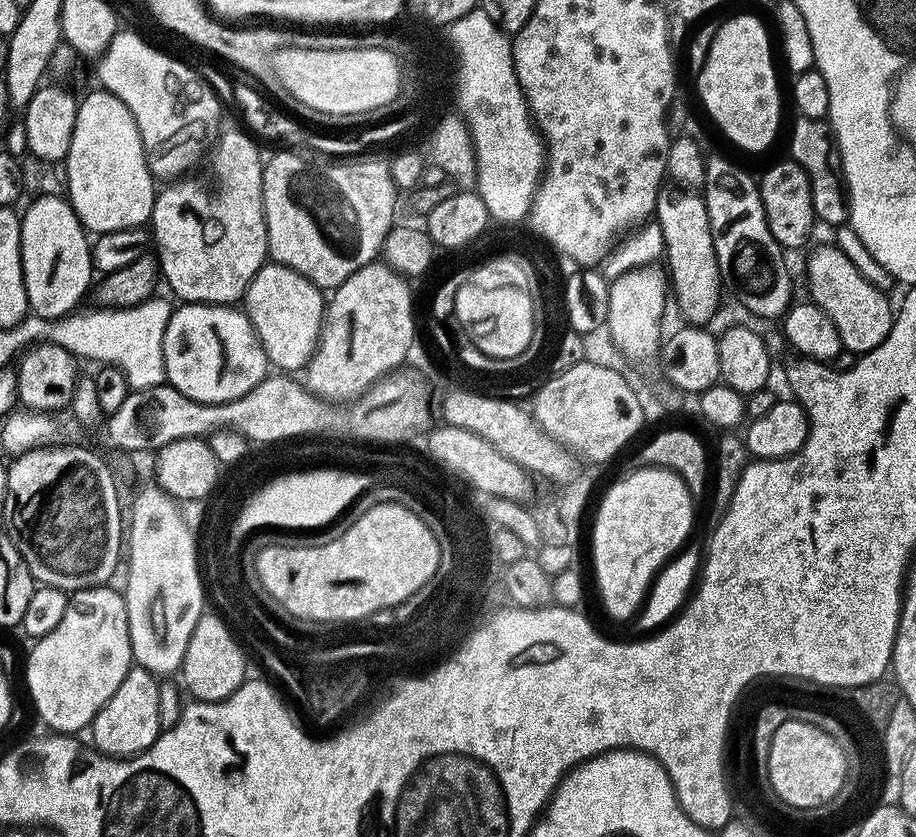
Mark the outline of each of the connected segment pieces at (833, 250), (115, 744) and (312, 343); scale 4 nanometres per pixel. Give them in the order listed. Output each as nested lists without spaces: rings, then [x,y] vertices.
[[[835,246],[820,248],[808,260],[808,292],[811,303],[817,304],[836,324],[840,343],[855,354],[874,350],[890,334],[894,319],[894,304],[881,289],[870,286],[862,274]]]
[[[139,666],[129,668],[118,690],[114,690],[114,694],[102,706],[102,710],[98,710],[98,714],[92,719],[90,733],[92,732],[91,743],[95,751],[103,752],[105,756],[131,758],[139,756],[155,743],[162,731],[160,686],[161,681],[156,673]]]
[[[265,262],[248,284],[242,304],[269,361],[288,374],[295,373],[295,368],[303,369],[320,338],[320,326],[326,307],[321,290],[294,269]]]

